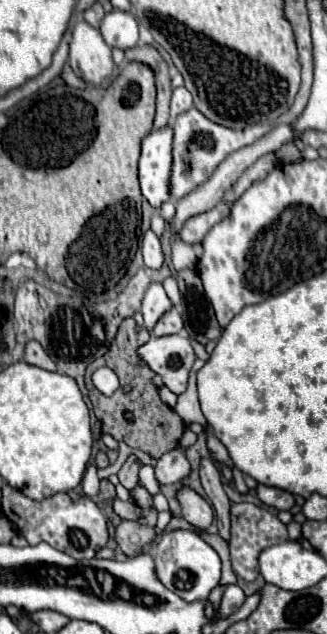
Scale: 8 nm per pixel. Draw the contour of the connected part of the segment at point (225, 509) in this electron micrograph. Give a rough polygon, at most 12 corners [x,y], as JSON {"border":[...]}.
{"border":[[201,458],[201,484],[217,514],[219,536],[229,542],[231,502],[219,468]]}

